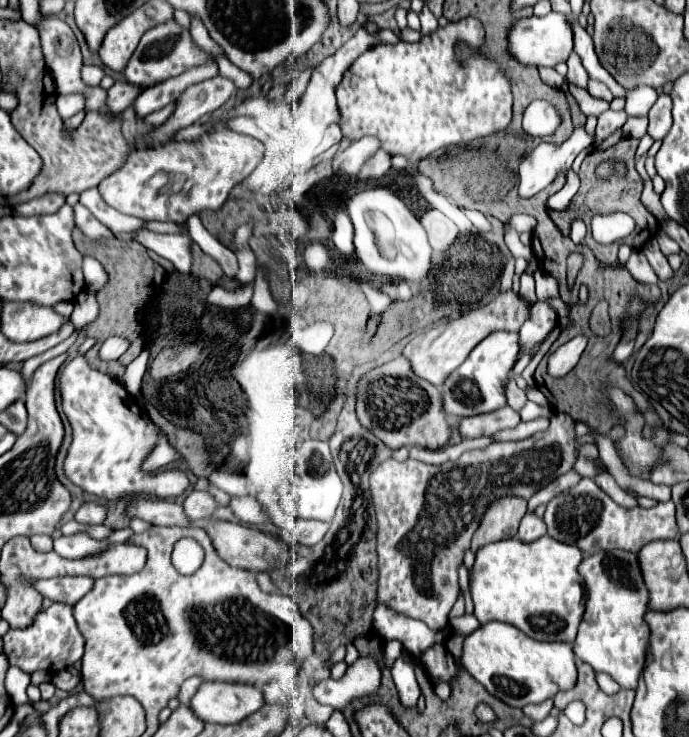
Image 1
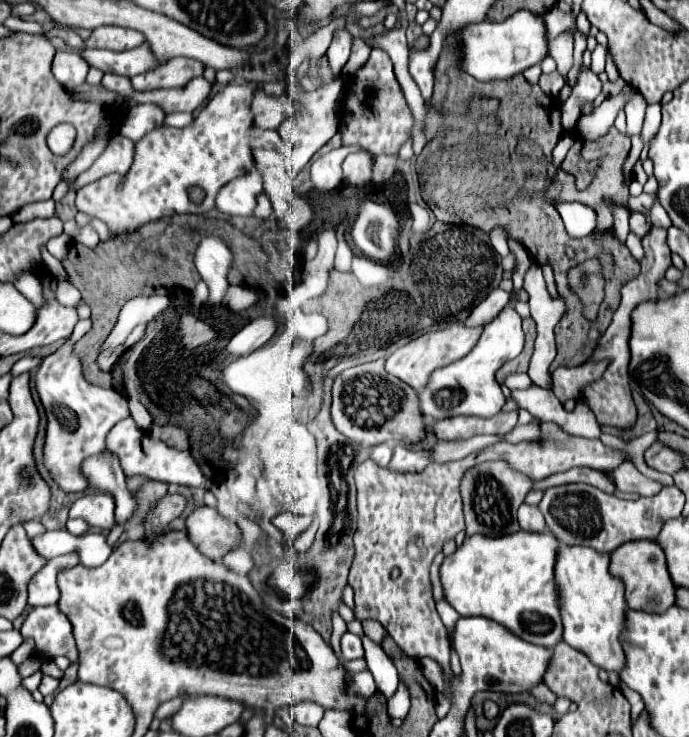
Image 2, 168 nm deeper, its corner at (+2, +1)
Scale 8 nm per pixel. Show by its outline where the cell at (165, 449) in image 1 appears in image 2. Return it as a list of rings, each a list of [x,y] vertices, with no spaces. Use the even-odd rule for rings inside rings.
[[[125,418],[121,422],[117,422],[111,432],[107,434],[107,450],[115,452],[121,460],[123,472],[125,476],[145,476],[149,480],[159,480],[159,482],[175,482],[175,484],[183,484],[183,486],[195,486],[195,488],[209,488],[209,480],[201,474],[199,466],[195,464],[195,460],[191,458],[189,452],[179,452],[169,448],[167,444],[163,444],[161,440],[153,440],[147,432],[139,430],[133,422],[133,418]]]

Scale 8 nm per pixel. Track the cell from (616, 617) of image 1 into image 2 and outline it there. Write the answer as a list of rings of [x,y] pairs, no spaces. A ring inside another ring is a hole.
[[[559,544],[557,558],[555,558],[555,584],[557,584],[557,602],[563,620],[563,640],[573,646],[575,650],[587,654],[591,662],[599,668],[611,672],[623,670],[623,650],[619,646],[619,632],[623,630],[623,614],[627,610],[625,604],[625,590],[623,582],[609,574],[609,556],[599,554],[587,546],[567,546]]]

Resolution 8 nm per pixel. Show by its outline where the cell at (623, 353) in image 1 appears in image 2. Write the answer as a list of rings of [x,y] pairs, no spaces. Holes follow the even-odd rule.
[[[603,360],[603,362],[585,362],[577,368],[565,368],[565,366],[557,368],[553,372],[553,392],[555,392],[555,396],[561,402],[581,398],[583,384],[589,384],[589,382],[601,378],[605,368],[607,368],[607,360]]]

